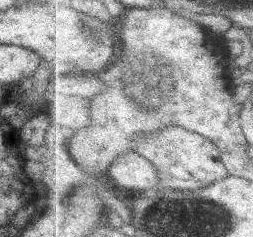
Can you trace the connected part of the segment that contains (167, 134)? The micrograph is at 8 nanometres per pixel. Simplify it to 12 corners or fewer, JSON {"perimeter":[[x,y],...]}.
{"perimeter":[[168,127],[138,151],[162,189],[196,191],[230,177],[220,147]]}

